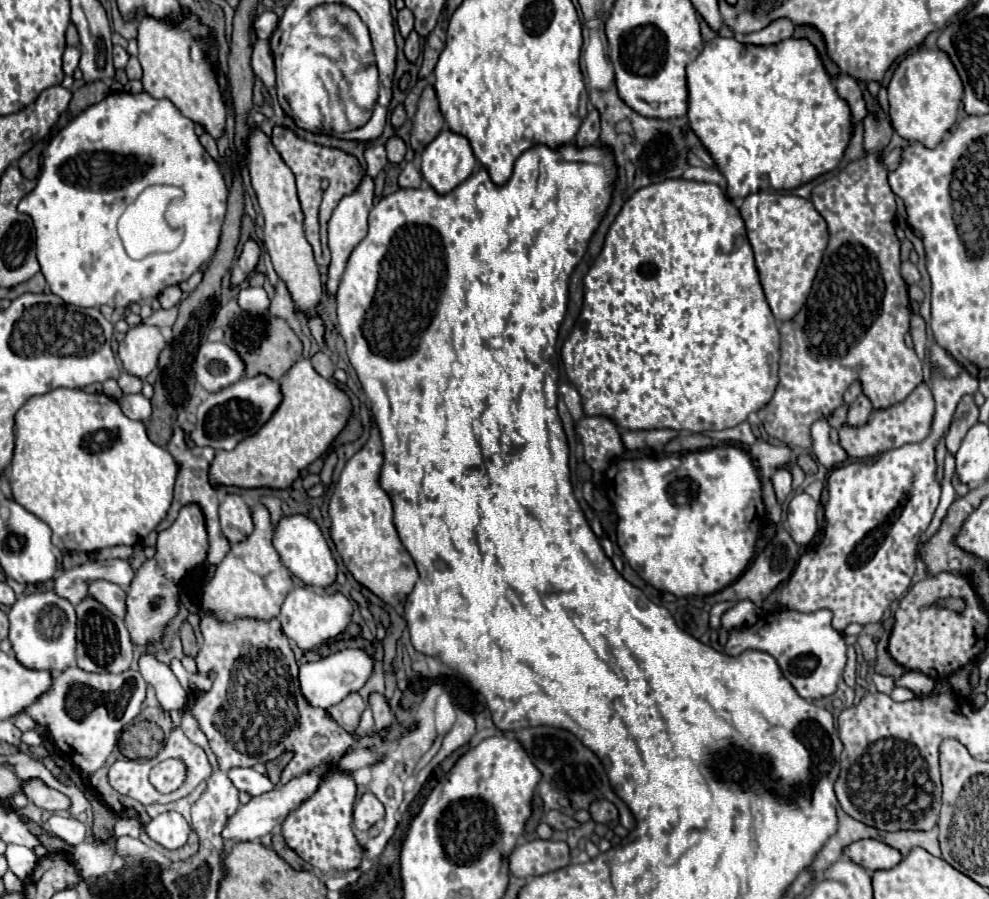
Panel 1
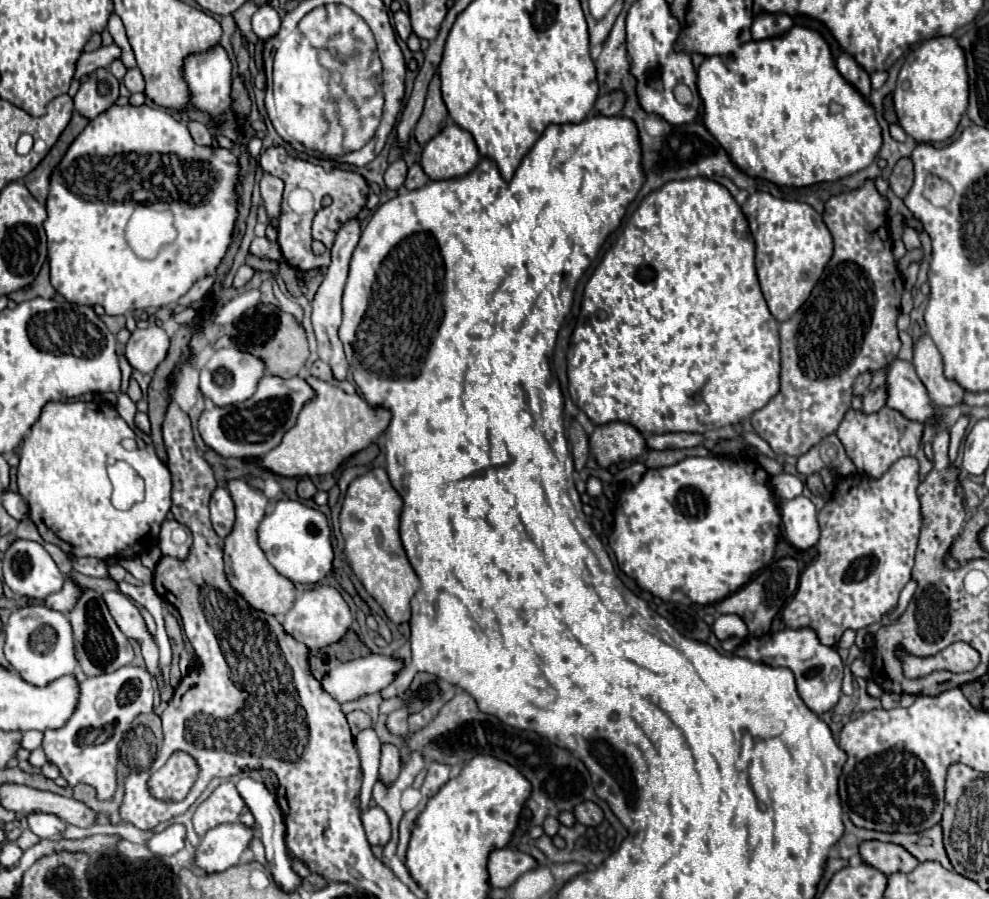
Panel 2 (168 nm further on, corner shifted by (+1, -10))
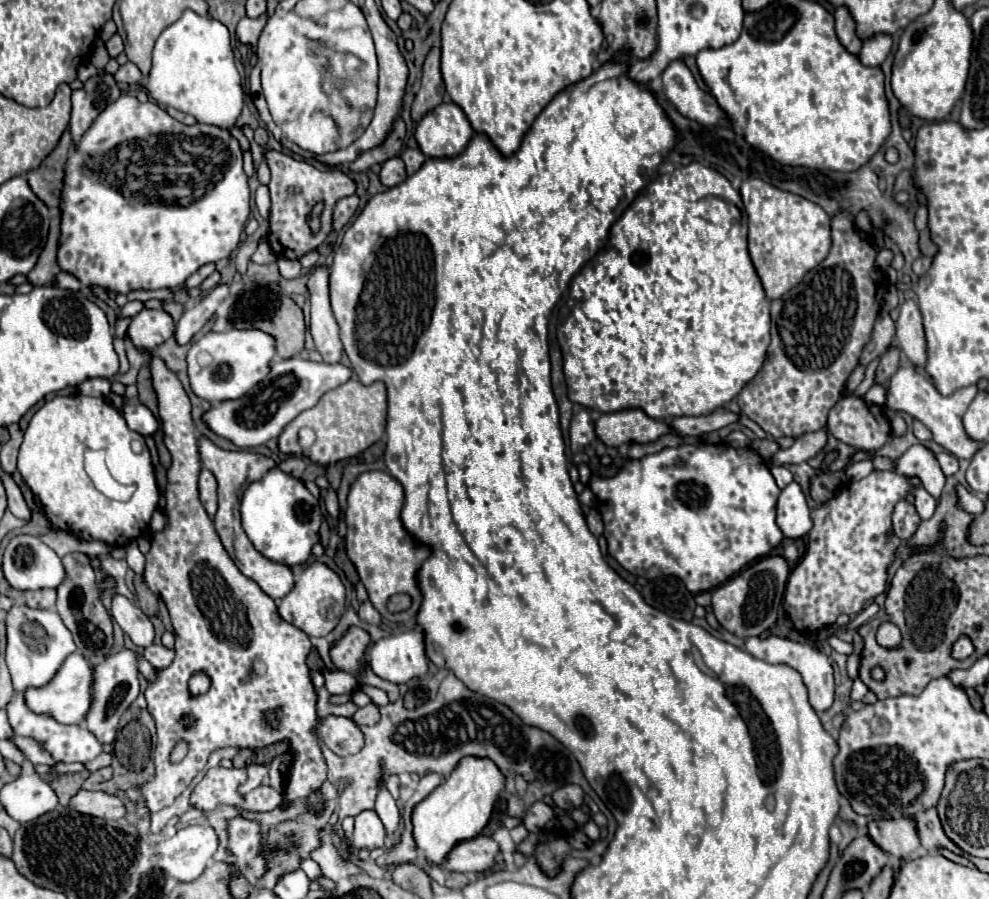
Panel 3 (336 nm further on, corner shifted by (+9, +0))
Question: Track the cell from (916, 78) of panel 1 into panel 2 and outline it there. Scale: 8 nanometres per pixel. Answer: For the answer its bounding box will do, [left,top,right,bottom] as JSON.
[894,36,968,142]

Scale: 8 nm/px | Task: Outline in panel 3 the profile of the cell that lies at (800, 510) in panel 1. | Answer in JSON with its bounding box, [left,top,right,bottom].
[776,482,812,538]

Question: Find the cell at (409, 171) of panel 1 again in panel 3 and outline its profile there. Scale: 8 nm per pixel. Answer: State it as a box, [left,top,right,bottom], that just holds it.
[400,148,426,176]

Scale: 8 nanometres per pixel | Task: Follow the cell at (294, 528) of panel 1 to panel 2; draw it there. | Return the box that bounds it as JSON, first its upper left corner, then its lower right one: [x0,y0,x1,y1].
[258,500,332,584]

